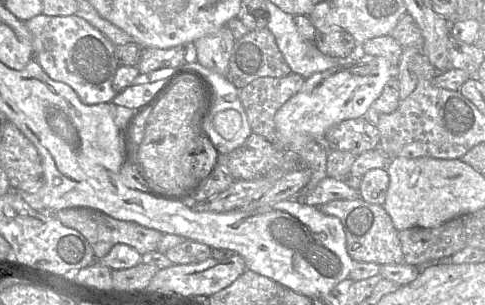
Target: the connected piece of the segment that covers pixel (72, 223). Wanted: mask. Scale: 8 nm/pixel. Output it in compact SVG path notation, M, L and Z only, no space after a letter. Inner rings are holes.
M67 208L55 213L56 218L66 227L80 232L89 242L95 259L106 256L116 244L125 244L134 248L140 255L156 251L162 233L146 228L135 222L117 220L109 215L91 208Z

